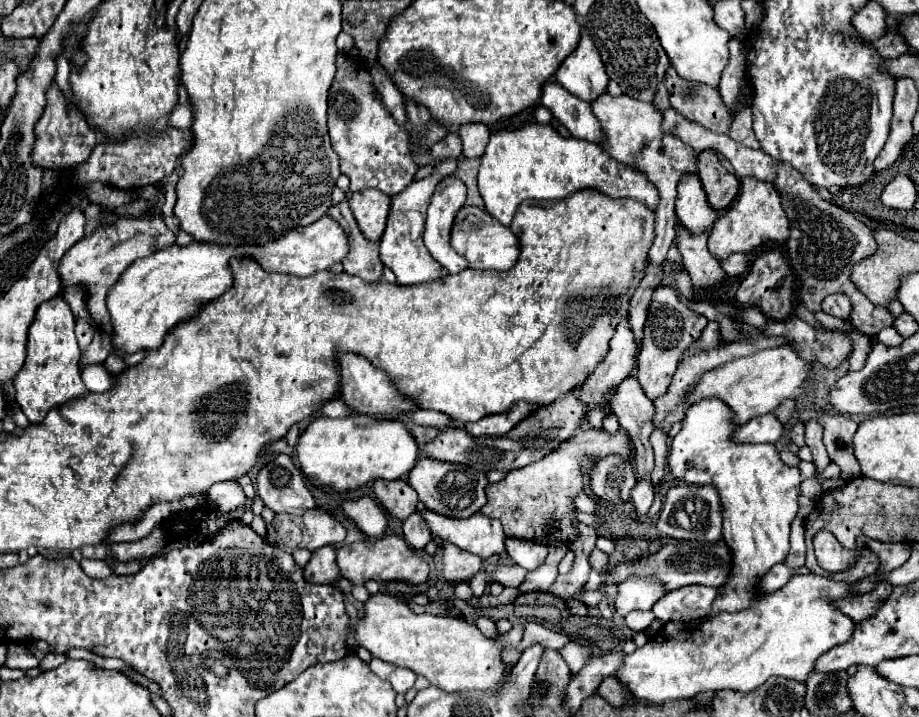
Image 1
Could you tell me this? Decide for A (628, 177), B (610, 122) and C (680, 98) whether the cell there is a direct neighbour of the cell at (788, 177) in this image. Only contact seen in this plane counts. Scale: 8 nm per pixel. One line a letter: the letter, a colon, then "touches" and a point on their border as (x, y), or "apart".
A: apart
B: touches (675, 136)
C: touches (697, 122)

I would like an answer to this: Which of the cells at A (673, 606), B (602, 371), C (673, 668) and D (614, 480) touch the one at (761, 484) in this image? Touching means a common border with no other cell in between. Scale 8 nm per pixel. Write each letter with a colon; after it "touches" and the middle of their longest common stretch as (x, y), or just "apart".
A: touches (713, 600)
B: apart
C: touches (735, 611)
D: apart

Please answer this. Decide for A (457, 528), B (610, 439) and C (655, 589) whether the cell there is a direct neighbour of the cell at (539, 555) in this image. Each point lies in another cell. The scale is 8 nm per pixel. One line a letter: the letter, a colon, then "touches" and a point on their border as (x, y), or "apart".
A: touches (505, 546)
B: touches (528, 539)
C: apart

